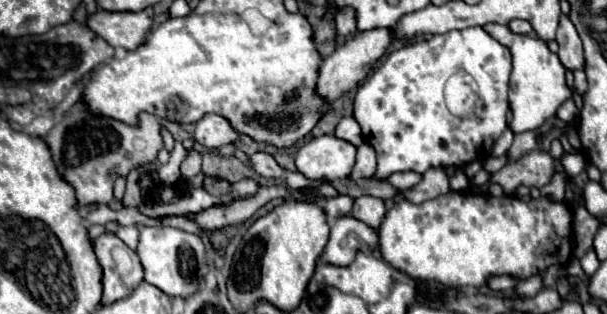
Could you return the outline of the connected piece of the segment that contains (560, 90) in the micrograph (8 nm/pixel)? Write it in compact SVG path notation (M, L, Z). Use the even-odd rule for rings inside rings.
M485 24L483 30L499 40L503 46L509 48L513 56L513 70L511 70L511 84L509 84L509 106L513 112L511 130L515 134L537 130L545 120L553 118L557 108L571 98L571 88L565 82L565 68L557 54L547 48L547 42L535 36L523 36L509 30L509 26L501 24Z

